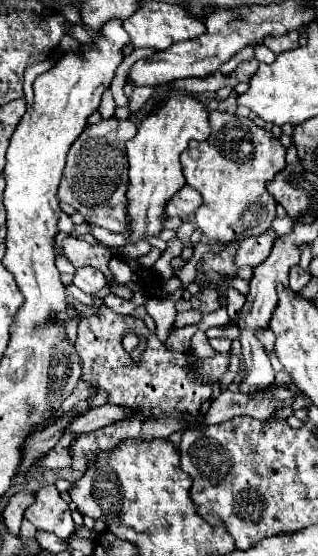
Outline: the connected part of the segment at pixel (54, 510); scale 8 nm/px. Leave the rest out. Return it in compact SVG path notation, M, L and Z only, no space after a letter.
M45 485L35 493L35 503L25 511L25 517L35 525L35 529L55 533L65 539L73 533L73 519L67 503L59 497L55 485Z

